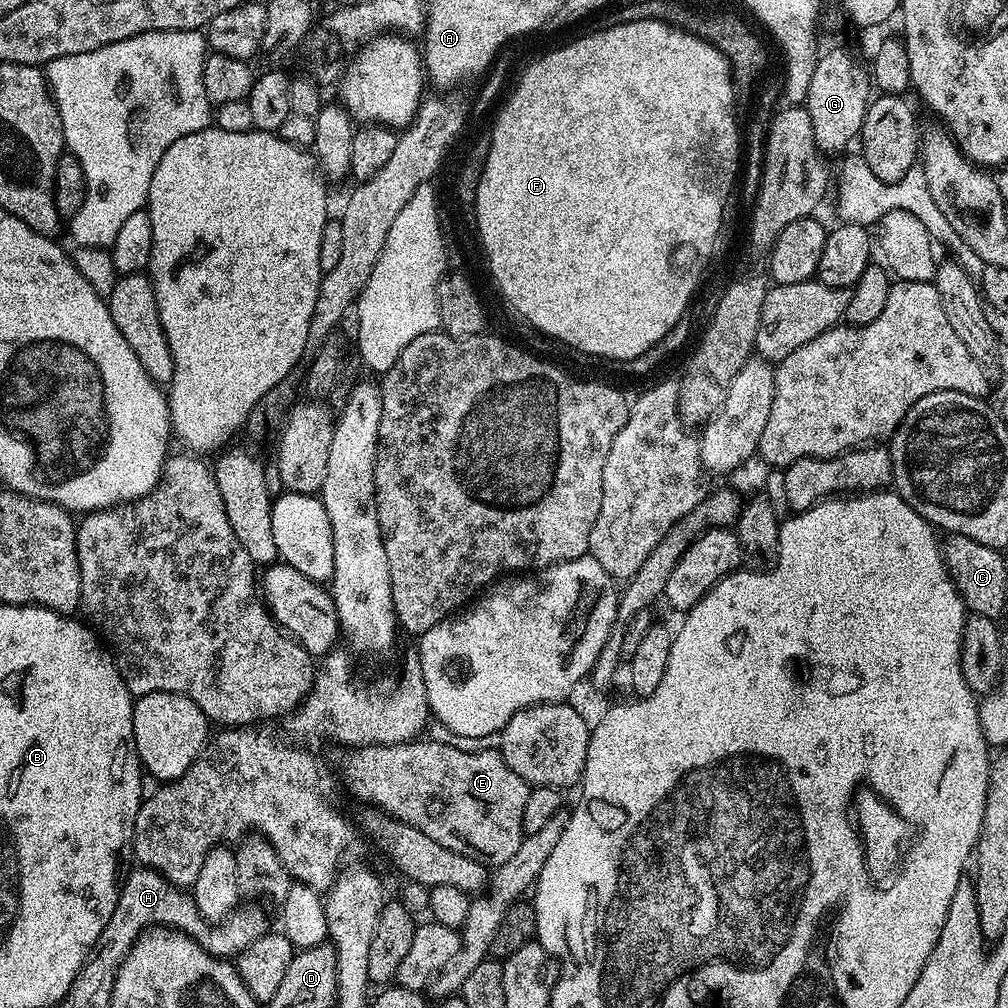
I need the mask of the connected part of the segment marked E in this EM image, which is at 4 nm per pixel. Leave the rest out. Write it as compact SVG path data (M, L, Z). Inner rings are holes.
M417 738L411 740L408 744L372 744L368 748L353 748L345 751L345 753L345 756L340 760L340 776L344 779L345 786L358 799L365 800L365 805L371 806L395 820L401 820L404 824L414 826L414 830L422 830L422 834L426 834L426 838L434 838L434 842L446 846L446 850L466 854L466 858L474 858L478 863L485 866L495 866L507 862L516 853L520 843L524 841L522 814L526 811L526 798L530 791L530 785L521 776L514 774L514 770L510 770L510 766L506 766L506 762L500 756L499 751L493 750L491 747L483 748L477 752L467 752L431 738Z

